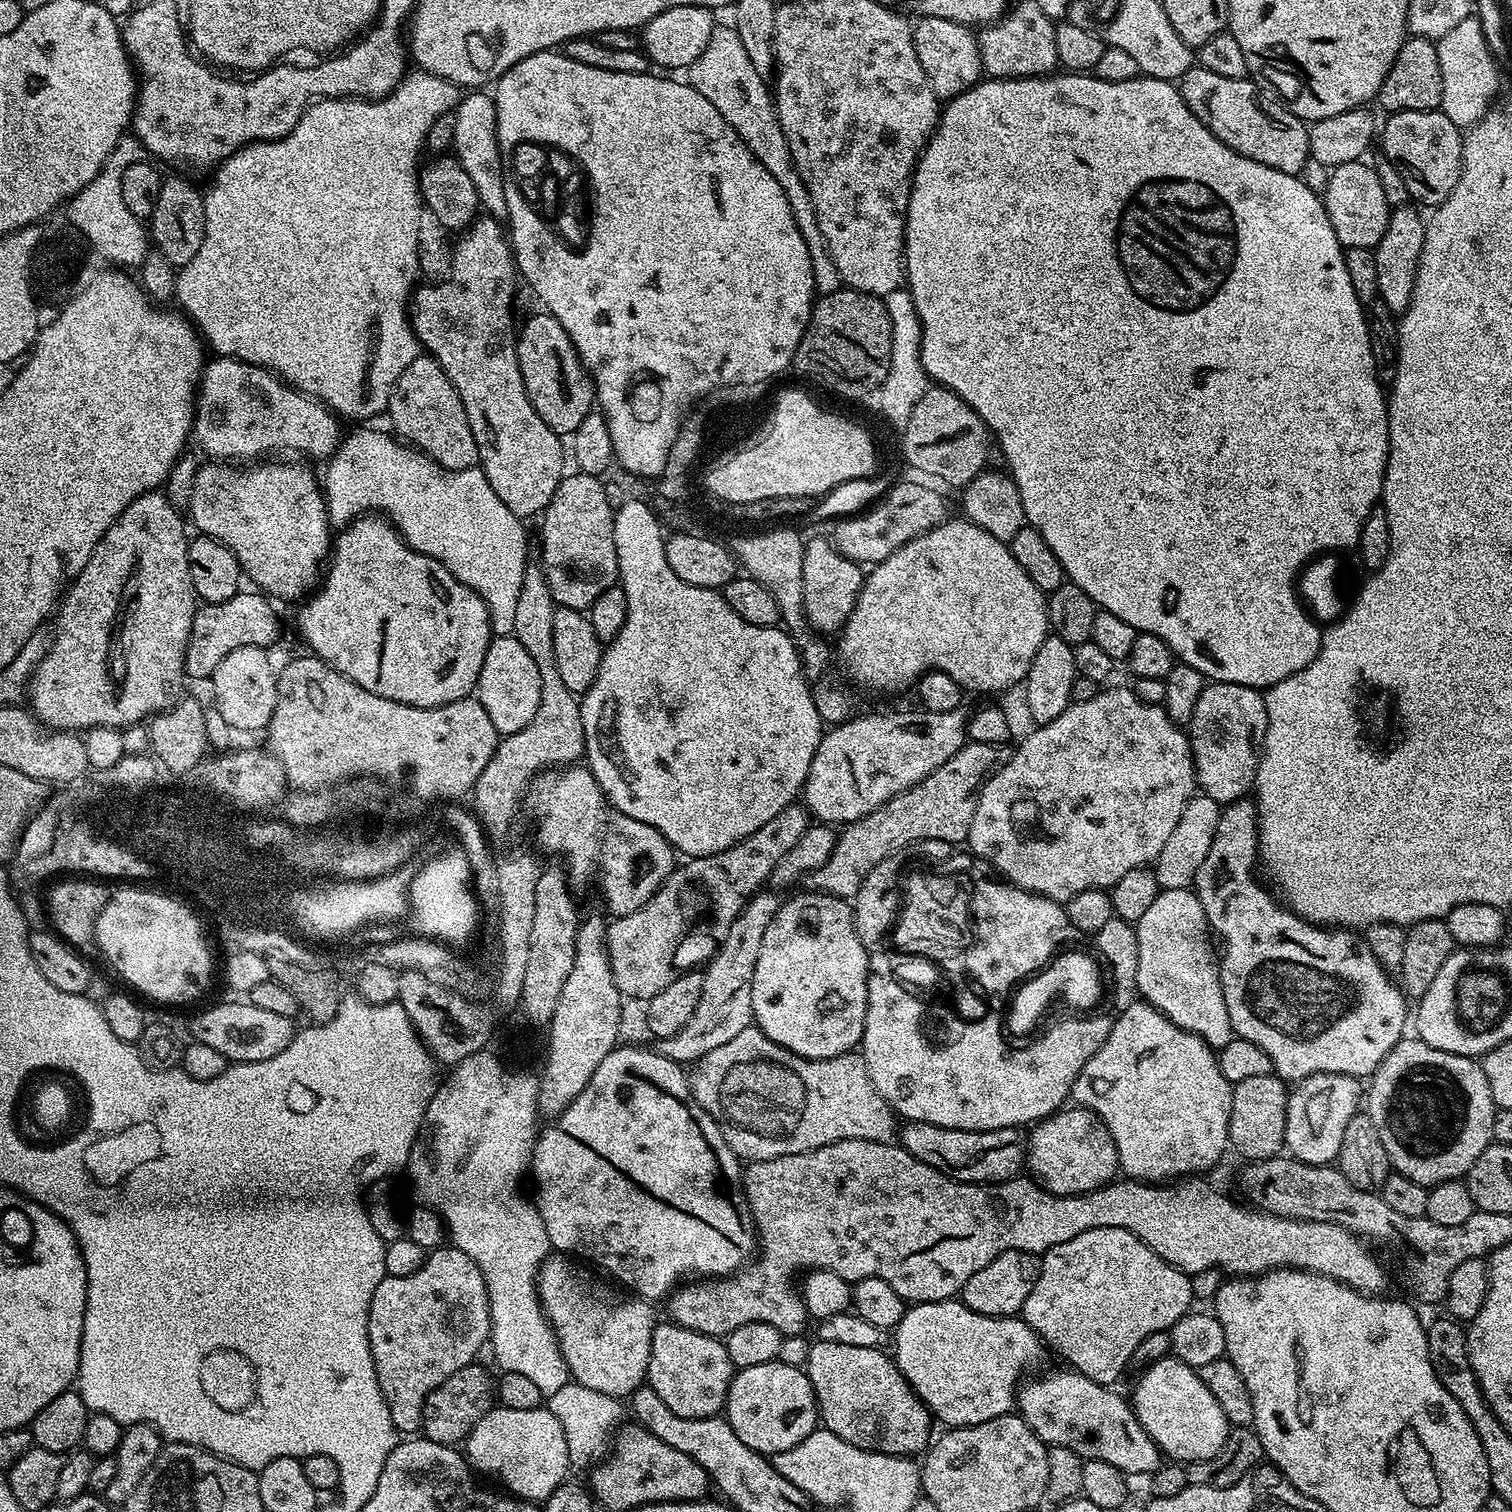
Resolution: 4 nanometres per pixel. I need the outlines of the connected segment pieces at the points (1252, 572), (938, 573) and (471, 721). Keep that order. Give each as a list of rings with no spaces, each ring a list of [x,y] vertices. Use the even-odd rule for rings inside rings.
[[[1049,74],[1049,75],[1047,75],[1047,76],[1045,76],[1045,77],[1043,77],[1043,78],[1037,78],[1037,77],[1034,77],[1034,76],[1018,76],[1018,77],[1015,77],[1015,78],[984,78],[984,79],[981,79],[981,81],[980,81],[980,83],[979,83],[979,84],[976,84],[976,85],[974,85],[974,87],[972,87],[972,88],[971,88],[971,89],[970,89],[970,90],[966,90],[966,91],[965,91],[965,92],[963,92],[963,93],[962,93],[962,94],[958,94],[958,95],[957,95],[957,96],[956,96],[956,97],[955,97],[955,98],[953,98],[953,99],[952,99],[952,100],[949,100],[949,101],[947,101],[947,103],[945,103],[945,104],[944,104],[944,105],[943,105],[943,108],[942,108],[942,111],[941,111],[941,113],[940,113],[940,119],[939,119],[939,120],[937,120],[937,122],[936,122],[936,129],[935,129],[935,130],[934,130],[934,131],[933,131],[933,132],[932,132],[932,136],[931,136],[931,138],[929,138],[929,140],[928,140],[928,145],[927,145],[927,146],[926,146],[926,147],[925,147],[925,148],[924,148],[924,151],[923,151],[923,152],[921,152],[921,153],[920,153],[920,159],[919,159],[919,160],[917,160],[917,161],[916,161],[916,169],[914,169],[914,170],[913,170],[913,171],[912,171],[912,189],[911,189],[911,190],[910,190],[910,202],[909,202],[909,203],[908,203],[908,213],[907,213],[907,214],[906,214],[906,226],[905,226],[905,227],[904,227],[904,259],[905,259],[905,261],[906,261],[906,289],[907,289],[907,290],[908,290],[908,292],[909,292],[909,293],[910,293],[910,294],[911,294],[911,295],[912,295],[912,296],[913,296],[913,302],[914,302],[914,306],[915,306],[915,307],[916,307],[916,308],[917,308],[917,314],[918,314],[918,318],[919,318],[919,319],[920,319],[920,320],[921,320],[921,328],[922,328],[922,342],[921,342],[921,360],[922,360],[922,364],[923,364],[923,366],[924,366],[924,368],[925,368],[925,372],[926,372],[926,374],[927,374],[927,375],[928,375],[928,378],[929,378],[929,381],[932,381],[932,382],[935,382],[935,383],[936,383],[936,384],[937,384],[937,385],[939,385],[939,387],[942,387],[942,388],[949,388],[949,390],[950,390],[950,391],[952,391],[952,392],[953,392],[953,393],[954,393],[954,394],[958,394],[958,398],[962,398],[962,399],[963,399],[963,400],[964,400],[964,401],[965,401],[965,402],[967,402],[967,404],[969,404],[969,405],[970,405],[970,407],[971,407],[971,408],[972,408],[972,409],[974,409],[974,410],[975,410],[975,412],[976,412],[976,413],[977,413],[977,414],[978,414],[978,415],[980,415],[980,417],[981,417],[981,418],[982,418],[982,422],[983,422],[983,423],[984,423],[984,425],[986,425],[986,427],[988,427],[988,431],[989,431],[989,433],[991,433],[991,435],[992,435],[992,436],[993,436],[993,437],[994,437],[994,440],[995,440],[995,443],[996,443],[996,444],[997,444],[997,445],[998,445],[998,446],[999,446],[999,448],[1000,448],[1000,449],[1001,449],[1001,450],[1002,450],[1002,454],[1006,454],[1006,471],[1007,471],[1007,473],[1008,473],[1008,475],[1009,475],[1009,476],[1011,476],[1011,478],[1012,478],[1012,481],[1013,481],[1013,482],[1014,482],[1014,483],[1015,483],[1015,484],[1016,484],[1016,485],[1017,485],[1017,486],[1018,486],[1018,494],[1022,494],[1022,510],[1023,510],[1023,511],[1024,511],[1024,519],[1025,519],[1025,521],[1027,521],[1027,523],[1028,523],[1028,524],[1029,524],[1029,525],[1031,525],[1031,527],[1034,527],[1034,528],[1036,528],[1036,529],[1037,529],[1037,530],[1038,530],[1038,534],[1042,534],[1042,538],[1046,538],[1046,546],[1050,546],[1050,550],[1054,550],[1054,554],[1058,554],[1058,562],[1062,562],[1062,566],[1063,566],[1063,567],[1064,567],[1064,575],[1065,575],[1065,577],[1067,577],[1067,579],[1068,579],[1068,580],[1069,580],[1069,581],[1071,581],[1071,583],[1074,583],[1074,584],[1076,584],[1076,585],[1078,585],[1078,587],[1079,587],[1079,588],[1081,588],[1081,589],[1082,589],[1082,590],[1086,590],[1086,594],[1090,594],[1090,598],[1091,598],[1091,599],[1092,599],[1092,601],[1093,601],[1093,602],[1095,602],[1095,604],[1096,604],[1096,606],[1097,606],[1097,609],[1100,609],[1100,610],[1103,610],[1103,611],[1106,611],[1106,612],[1109,612],[1109,613],[1110,613],[1110,614],[1118,614],[1118,618],[1122,618],[1122,622],[1130,622],[1130,626],[1134,626],[1134,627],[1135,627],[1135,628],[1136,628],[1136,630],[1137,630],[1137,633],[1142,633],[1142,632],[1145,632],[1145,633],[1146,633],[1146,634],[1154,634],[1154,635],[1155,635],[1155,636],[1157,636],[1157,637],[1158,637],[1158,638],[1162,638],[1162,642],[1166,642],[1166,646],[1170,646],[1170,650],[1171,650],[1171,651],[1172,651],[1172,655],[1173,655],[1173,656],[1175,656],[1175,657],[1176,657],[1176,659],[1177,659],[1177,661],[1179,661],[1179,663],[1182,663],[1182,664],[1185,664],[1185,665],[1186,665],[1186,666],[1192,666],[1192,667],[1193,667],[1193,668],[1194,668],[1194,669],[1196,669],[1196,670],[1198,670],[1198,671],[1200,671],[1200,672],[1201,672],[1201,674],[1202,674],[1202,675],[1203,675],[1203,676],[1204,676],[1204,677],[1205,677],[1205,678],[1207,678],[1207,679],[1208,679],[1208,680],[1209,680],[1209,681],[1212,681],[1212,682],[1230,682],[1230,683],[1231,683],[1231,684],[1241,684],[1241,685],[1242,685],[1242,686],[1250,686],[1250,687],[1251,687],[1251,688],[1258,688],[1258,689],[1261,689],[1261,690],[1267,690],[1267,689],[1269,689],[1269,688],[1271,688],[1271,687],[1272,687],[1272,685],[1273,685],[1273,684],[1277,684],[1277,683],[1278,683],[1278,682],[1282,682],[1282,681],[1283,681],[1283,680],[1285,680],[1285,679],[1286,679],[1286,678],[1290,678],[1290,674],[1298,674],[1298,670],[1302,670],[1302,669],[1303,669],[1303,668],[1305,668],[1305,667],[1306,667],[1306,666],[1310,666],[1310,662],[1314,662],[1314,658],[1315,658],[1315,657],[1316,657],[1316,655],[1317,655],[1317,654],[1318,654],[1318,650],[1319,650],[1319,649],[1320,649],[1320,638],[1321,638],[1321,635],[1322,635],[1322,628],[1321,628],[1321,625],[1320,625],[1320,624],[1319,624],[1319,623],[1317,623],[1317,621],[1315,621],[1315,620],[1313,620],[1313,619],[1312,619],[1312,617],[1311,617],[1311,615],[1309,615],[1309,613],[1308,613],[1308,612],[1307,612],[1307,611],[1306,611],[1306,608],[1305,608],[1305,605],[1304,605],[1304,604],[1303,604],[1303,603],[1302,603],[1302,601],[1301,601],[1301,599],[1300,599],[1300,597],[1299,597],[1299,595],[1298,595],[1298,577],[1299,577],[1299,575],[1300,575],[1300,570],[1301,570],[1301,568],[1303,568],[1303,567],[1304,567],[1304,565],[1305,565],[1305,564],[1307,564],[1307,563],[1308,563],[1308,561],[1309,561],[1309,560],[1311,560],[1311,559],[1313,559],[1313,558],[1315,558],[1315,557],[1317,557],[1317,556],[1319,556],[1319,555],[1321,555],[1321,554],[1332,554],[1332,553],[1335,553],[1335,552],[1336,552],[1336,551],[1337,551],[1337,550],[1344,550],[1344,549],[1340,549],[1340,548],[1352,548],[1352,549],[1355,549],[1355,548],[1356,548],[1356,547],[1357,547],[1357,545],[1359,545],[1359,542],[1360,542],[1360,531],[1361,531],[1361,530],[1362,530],[1362,526],[1363,526],[1363,525],[1364,525],[1364,523],[1365,523],[1365,522],[1366,522],[1366,518],[1367,518],[1367,517],[1368,517],[1368,516],[1369,516],[1369,514],[1371,514],[1371,513],[1372,513],[1372,509],[1373,509],[1373,508],[1375,508],[1375,507],[1377,507],[1377,504],[1378,504],[1378,501],[1379,501],[1379,500],[1380,500],[1380,499],[1381,499],[1381,496],[1382,496],[1382,493],[1383,493],[1383,491],[1384,491],[1384,471],[1385,471],[1385,470],[1386,470],[1386,462],[1387,462],[1387,461],[1388,461],[1388,406],[1387,406],[1387,403],[1386,403],[1386,392],[1385,392],[1385,389],[1384,389],[1384,388],[1383,388],[1383,387],[1382,387],[1382,385],[1381,385],[1381,383],[1380,383],[1380,379],[1378,379],[1378,377],[1376,377],[1376,367],[1375,367],[1375,366],[1374,366],[1374,354],[1373,354],[1373,353],[1372,353],[1372,351],[1371,351],[1371,350],[1370,350],[1370,334],[1369,334],[1369,333],[1368,333],[1368,318],[1367,318],[1367,315],[1366,315],[1366,308],[1365,308],[1365,305],[1363,305],[1363,304],[1361,304],[1361,302],[1360,302],[1360,299],[1359,299],[1359,298],[1357,298],[1357,296],[1356,296],[1356,295],[1355,295],[1355,294],[1354,294],[1354,286],[1350,286],[1350,274],[1346,274],[1346,262],[1345,262],[1345,261],[1344,261],[1344,249],[1343,249],[1343,248],[1341,248],[1341,246],[1340,246],[1340,243],[1339,243],[1339,242],[1338,242],[1338,238],[1337,238],[1337,237],[1336,237],[1336,235],[1335,235],[1335,234],[1334,234],[1334,226],[1330,226],[1330,218],[1329,218],[1329,217],[1328,217],[1328,215],[1327,215],[1327,214],[1326,214],[1326,210],[1325,210],[1325,209],[1324,209],[1324,202],[1323,202],[1323,199],[1321,199],[1321,197],[1320,197],[1320,196],[1319,196],[1319,195],[1317,195],[1317,193],[1314,193],[1314,192],[1312,192],[1312,191],[1311,191],[1311,190],[1310,190],[1310,189],[1308,189],[1308,188],[1307,188],[1307,186],[1306,186],[1306,185],[1304,185],[1304,184],[1303,184],[1303,183],[1302,183],[1302,181],[1301,181],[1301,180],[1300,180],[1300,177],[1299,177],[1299,176],[1291,176],[1291,175],[1290,175],[1290,174],[1282,174],[1282,170],[1274,170],[1274,169],[1273,169],[1273,168],[1271,168],[1271,167],[1270,167],[1270,166],[1262,166],[1262,162],[1254,162],[1254,161],[1253,161],[1253,160],[1251,160],[1251,159],[1250,159],[1250,158],[1246,158],[1246,157],[1245,157],[1245,156],[1243,156],[1243,155],[1242,155],[1242,154],[1238,154],[1238,153],[1237,153],[1237,152],[1235,152],[1235,151],[1234,151],[1234,150],[1230,150],[1230,146],[1226,146],[1226,145],[1225,145],[1225,144],[1223,144],[1223,142],[1221,142],[1221,141],[1220,141],[1220,140],[1219,140],[1219,139],[1218,139],[1218,138],[1214,138],[1214,134],[1210,134],[1210,130],[1206,130],[1206,126],[1202,126],[1202,122],[1198,122],[1198,118],[1197,118],[1197,117],[1196,117],[1196,116],[1195,116],[1195,115],[1194,115],[1194,113],[1193,113],[1193,112],[1192,112],[1192,111],[1190,111],[1190,109],[1189,109],[1189,108],[1188,108],[1188,107],[1187,107],[1187,106],[1186,106],[1186,102],[1185,102],[1185,101],[1184,101],[1184,99],[1183,99],[1183,98],[1182,98],[1182,94],[1181,94],[1181,93],[1180,93],[1180,90],[1179,90],[1179,87],[1177,87],[1177,85],[1176,85],[1176,84],[1175,84],[1175,83],[1173,83],[1173,81],[1171,81],[1171,80],[1159,80],[1159,79],[1158,79],[1158,78],[1154,78],[1154,77],[1153,77],[1153,76],[1146,76],[1146,75],[1143,75],[1143,74],[1141,74],[1141,75],[1138,75],[1138,76],[1135,76],[1135,77],[1134,77],[1134,79],[1133,79],[1133,80],[1127,80],[1127,81],[1126,81],[1126,82],[1106,82],[1106,81],[1105,81],[1105,80],[1103,80],[1103,79],[1102,79],[1102,78],[1098,78],[1098,77],[1097,77],[1097,76],[1096,76],[1096,75],[1094,75],[1094,74]]]
[[[949,518],[944,523],[939,524],[936,528],[931,528],[926,534],[922,534],[918,538],[914,538],[910,542],[906,542],[906,546],[902,546],[898,550],[894,550],[894,554],[890,554],[890,558],[886,558],[880,564],[871,565],[870,571],[865,575],[864,585],[858,594],[858,598],[854,602],[854,610],[850,610],[850,618],[845,622],[843,628],[838,633],[840,639],[840,652],[838,648],[838,664],[844,667],[844,672],[857,684],[860,688],[869,688],[872,692],[900,692],[903,688],[911,689],[916,681],[926,672],[941,672],[942,674],[950,674],[950,678],[954,678],[954,682],[958,682],[958,686],[964,689],[965,693],[972,694],[972,692],[1004,692],[1007,688],[1023,685],[1024,681],[1028,679],[1028,671],[1034,662],[1034,654],[1038,654],[1038,646],[1042,646],[1042,642],[1050,635],[1050,625],[1048,623],[1048,601],[1045,593],[1040,591],[1038,586],[1034,586],[1034,582],[1030,582],[1030,577],[1026,575],[1026,570],[1022,570],[1022,566],[1018,566],[1018,561],[1014,559],[1011,547],[1005,541],[994,538],[994,534],[986,534],[986,530],[982,530],[982,526],[974,526],[974,522],[965,520],[963,518]]]
[[[311,654],[280,668],[276,684],[277,704],[268,723],[272,726],[272,744],[280,748],[292,784],[296,788],[332,792],[336,800],[364,804],[372,812],[380,812],[380,804],[392,800],[392,796],[412,796],[412,800],[422,800],[426,806],[432,806],[435,800],[456,802],[459,796],[467,797],[478,782],[478,774],[486,770],[486,762],[490,762],[498,743],[494,722],[490,722],[490,714],[486,714],[479,699],[459,700],[437,708],[394,702],[362,690],[362,686],[343,676],[337,668]]]

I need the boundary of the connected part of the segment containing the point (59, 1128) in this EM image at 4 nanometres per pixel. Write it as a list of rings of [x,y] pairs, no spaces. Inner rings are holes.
[[[36,1064],[36,1068],[28,1068],[24,1076],[20,1076],[20,1084],[16,1084],[16,1096],[12,1096],[12,1125],[14,1130],[23,1134],[23,1142],[27,1147],[33,1147],[34,1150],[46,1151],[61,1147],[62,1142],[70,1142],[73,1136],[74,1121],[88,1115],[88,1095],[86,1086],[72,1082],[68,1088],[70,1074],[64,1070],[64,1064]]]

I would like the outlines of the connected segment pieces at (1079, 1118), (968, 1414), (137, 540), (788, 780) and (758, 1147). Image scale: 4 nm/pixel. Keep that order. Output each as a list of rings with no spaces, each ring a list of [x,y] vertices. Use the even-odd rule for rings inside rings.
[[[1065,1106],[1027,1133],[1026,1168],[1049,1192],[1078,1196],[1113,1183],[1120,1172],[1120,1159],[1110,1130],[1089,1108]]]
[[[959,1299],[935,1300],[934,1302],[926,1302],[925,1304],[912,1304],[905,1307],[904,1316],[899,1320],[894,1329],[894,1359],[898,1370],[906,1378],[906,1382],[916,1392],[916,1397],[921,1400],[932,1413],[937,1421],[940,1420],[944,1426],[948,1428],[965,1428],[966,1426],[978,1426],[982,1422],[990,1422],[990,1418],[998,1418],[999,1416],[1009,1415],[1013,1411],[1014,1405],[1018,1400],[1018,1385],[1021,1383],[1024,1371],[1031,1364],[1036,1364],[1040,1360],[1040,1348],[1042,1349],[1042,1341],[1037,1336],[1036,1331],[1023,1320],[1016,1316],[987,1316],[986,1314],[978,1314],[974,1310],[970,1310]]]
[[[163,491],[147,492],[134,498],[110,530],[106,530],[94,550],[90,561],[92,584],[76,582],[63,593],[55,617],[56,636],[54,632],[48,652],[37,666],[26,693],[30,711],[41,724],[66,732],[66,672],[96,670],[97,728],[127,728],[127,718],[120,712],[132,712],[132,724],[139,724],[147,721],[154,710],[171,708],[181,699],[180,691],[186,681],[186,646],[198,597],[190,582],[189,537],[184,536],[184,520],[180,514],[181,509],[173,505]],[[132,560],[136,560],[136,580],[148,584],[148,600],[144,600],[144,608],[136,608],[136,616],[128,620],[132,660],[128,660],[128,684],[124,684],[124,696],[116,700],[112,688],[108,688],[108,680],[104,680],[104,648],[120,584],[124,582]]]
[[[644,498],[627,500],[615,509],[612,518],[614,546],[618,550],[620,563],[618,584],[626,594],[626,618],[622,630],[618,630],[614,639],[607,641],[596,677],[580,700],[584,727],[584,756],[587,768],[600,783],[600,789],[608,797],[612,807],[638,822],[654,826],[654,830],[661,832],[677,853],[688,858],[709,856],[722,850],[730,850],[730,846],[742,842],[747,836],[754,834],[754,830],[762,830],[762,826],[766,826],[766,822],[770,822],[774,814],[781,812],[801,795],[810,770],[810,762],[814,762],[814,750],[818,750],[822,721],[810,681],[804,675],[804,666],[800,662],[800,649],[796,647],[795,640],[783,627],[767,628],[742,622],[742,618],[738,618],[738,614],[730,610],[723,591],[690,586],[690,582],[682,582],[682,578],[678,578],[678,574],[670,570],[670,562],[666,562],[664,549],[666,532],[661,519],[655,511],[652,513],[652,508],[646,501]]]
[[[755,1026],[742,1030],[742,1034],[697,1060],[690,1072],[690,1083],[694,1098],[716,1119],[726,1142],[744,1162],[814,1152],[839,1140],[873,1140],[886,1144],[898,1132],[897,1113],[878,1094],[874,1082],[870,1082],[866,1062],[859,1051],[825,1060],[802,1058],[766,1038],[763,1030]]]

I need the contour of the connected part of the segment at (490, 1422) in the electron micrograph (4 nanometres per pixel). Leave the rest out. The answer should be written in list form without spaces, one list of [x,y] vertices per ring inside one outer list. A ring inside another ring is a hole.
[[[493,1406],[488,1413],[477,1422],[474,1430],[470,1430],[467,1440],[463,1441],[463,1451],[466,1459],[477,1473],[485,1472],[493,1476],[500,1484],[505,1484],[511,1495],[533,1502],[542,1502],[554,1494],[559,1484],[569,1479],[570,1465],[568,1462],[568,1447],[566,1446],[566,1434],[562,1434],[562,1426],[554,1414],[548,1412],[547,1407],[541,1406],[534,1410],[510,1410]]]

